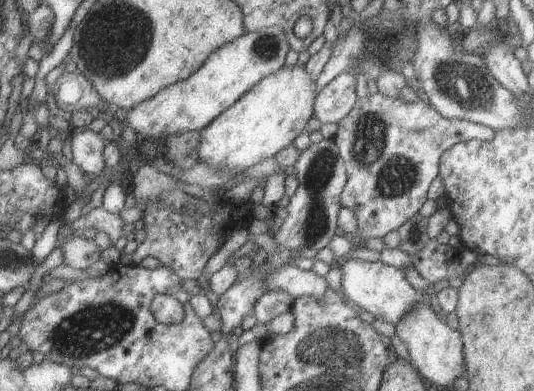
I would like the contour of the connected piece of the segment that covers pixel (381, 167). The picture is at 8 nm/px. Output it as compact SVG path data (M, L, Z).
M380 92L359 98L354 109L339 124L334 136L339 154L347 166L349 182L342 196L343 207L350 208L359 220L364 238L385 238L390 232L399 230L410 218L418 214L418 210L428 200L428 190L436 176L441 176L441 162L446 150L457 146L460 142L482 140L492 142L496 139L494 128L472 123L466 120L444 118L430 103L405 102L402 99L390 98Z

